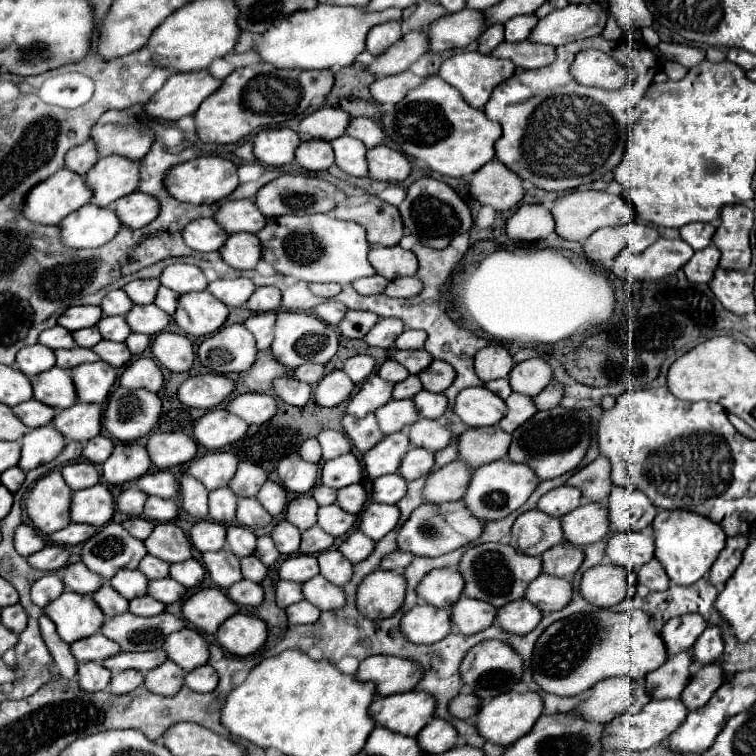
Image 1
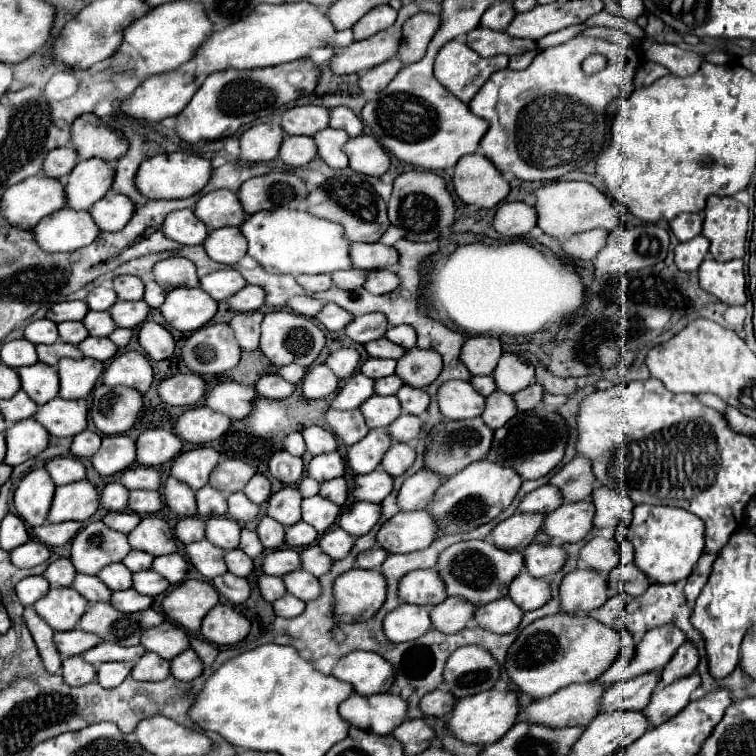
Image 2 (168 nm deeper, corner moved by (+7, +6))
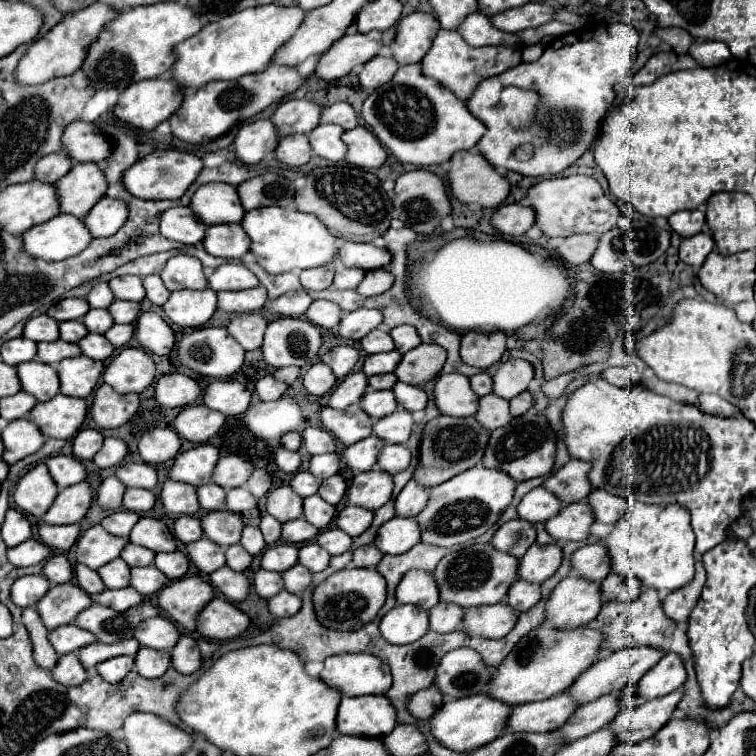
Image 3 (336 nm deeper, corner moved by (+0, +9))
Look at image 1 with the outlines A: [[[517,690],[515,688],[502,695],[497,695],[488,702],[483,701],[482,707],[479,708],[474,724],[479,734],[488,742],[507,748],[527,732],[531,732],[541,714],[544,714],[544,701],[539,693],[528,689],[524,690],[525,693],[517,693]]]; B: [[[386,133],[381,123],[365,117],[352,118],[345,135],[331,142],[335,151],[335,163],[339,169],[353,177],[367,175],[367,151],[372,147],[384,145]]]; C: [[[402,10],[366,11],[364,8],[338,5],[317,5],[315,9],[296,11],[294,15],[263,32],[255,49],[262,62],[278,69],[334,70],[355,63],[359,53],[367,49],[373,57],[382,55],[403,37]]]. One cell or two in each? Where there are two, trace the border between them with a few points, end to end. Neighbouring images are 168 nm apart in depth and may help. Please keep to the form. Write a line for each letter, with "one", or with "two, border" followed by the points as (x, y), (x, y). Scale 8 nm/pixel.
A: one
B: two, border (346, 134), (357, 138), (368, 149)
C: two, border (400, 21), (388, 20), (375, 25), (365, 35), (366, 48)

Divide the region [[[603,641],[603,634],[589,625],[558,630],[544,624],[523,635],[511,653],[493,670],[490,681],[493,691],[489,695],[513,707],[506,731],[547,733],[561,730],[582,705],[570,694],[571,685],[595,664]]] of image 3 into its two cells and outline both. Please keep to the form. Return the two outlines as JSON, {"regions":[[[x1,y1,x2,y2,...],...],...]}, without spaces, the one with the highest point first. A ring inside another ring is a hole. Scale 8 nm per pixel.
{"regions":[[[547,624,538,625,523,635,512,647,511,653,493,670,490,681,493,691,489,695,514,708,518,704,536,702,570,691,579,675,599,658,603,641,603,634,589,625,567,630,558,630]],[[570,691,536,702,518,704,508,715,506,731,547,733,562,729,582,703]]]}

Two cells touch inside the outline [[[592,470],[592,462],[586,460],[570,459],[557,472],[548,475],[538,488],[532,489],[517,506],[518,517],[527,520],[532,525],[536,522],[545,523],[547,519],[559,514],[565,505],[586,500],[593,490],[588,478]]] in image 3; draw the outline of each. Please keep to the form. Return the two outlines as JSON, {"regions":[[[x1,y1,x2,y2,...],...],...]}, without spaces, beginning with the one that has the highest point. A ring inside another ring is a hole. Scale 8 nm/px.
{"regions":[[[570,459,557,472,548,475,542,485,565,505,586,500,593,490,588,478,592,462]],[[540,485,524,496,517,506,517,513,519,518,534,525,536,522,545,523,547,519,559,514,564,507,564,502,560,502,555,494]]]}

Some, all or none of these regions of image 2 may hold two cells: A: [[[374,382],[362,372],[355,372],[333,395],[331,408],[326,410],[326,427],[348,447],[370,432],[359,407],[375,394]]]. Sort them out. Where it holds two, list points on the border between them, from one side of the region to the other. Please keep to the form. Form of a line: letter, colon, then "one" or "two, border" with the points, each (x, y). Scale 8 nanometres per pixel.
A: two, border (331, 408), (338, 408), (340, 410), (358, 408)

